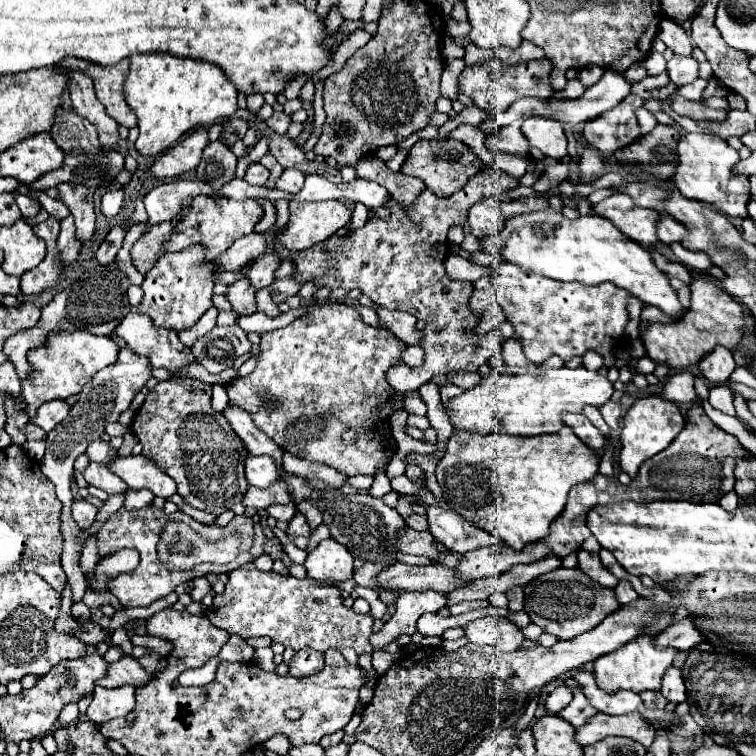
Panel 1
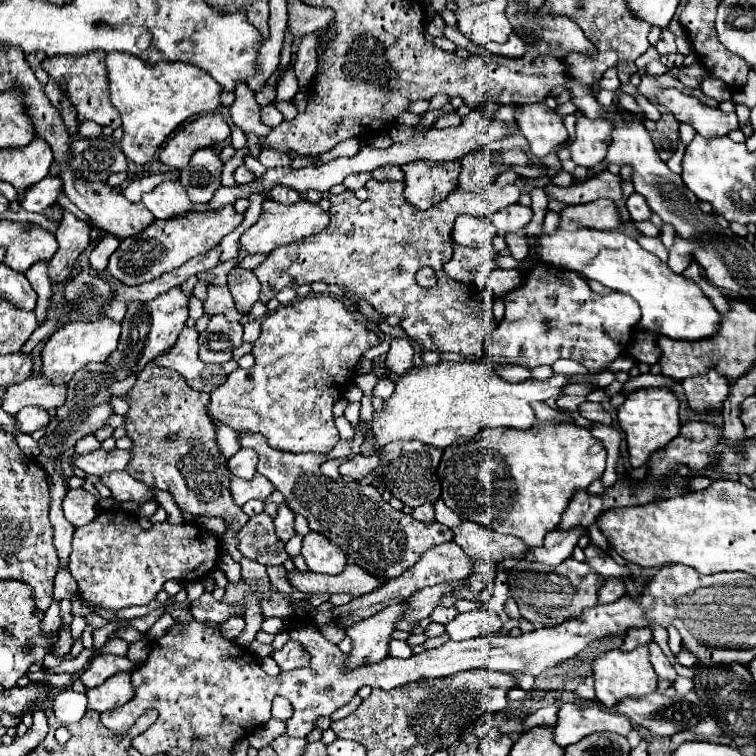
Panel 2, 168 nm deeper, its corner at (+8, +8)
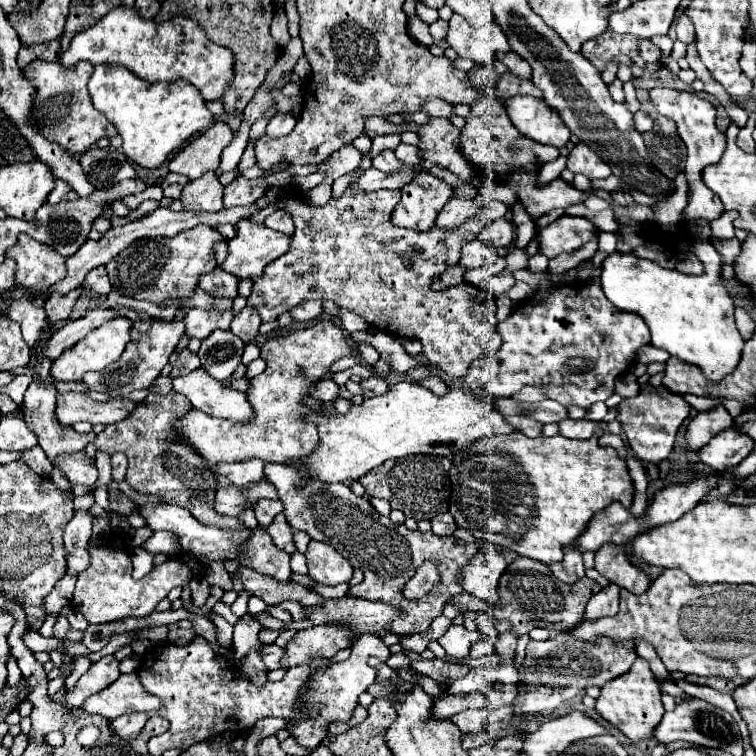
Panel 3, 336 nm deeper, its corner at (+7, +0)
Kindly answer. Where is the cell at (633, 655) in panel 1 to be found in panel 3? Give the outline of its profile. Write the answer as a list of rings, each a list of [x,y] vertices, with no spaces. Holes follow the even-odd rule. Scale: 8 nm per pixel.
[[[636,659],[634,665],[630,667],[630,671],[626,671],[624,675],[618,675],[614,679],[610,679],[604,687],[600,697],[596,699],[596,711],[614,727],[618,727],[630,741],[640,741],[646,737],[652,737],[654,725],[658,725],[658,721],[662,719],[664,713],[664,705],[662,705],[662,693],[658,689],[658,679],[654,677],[654,673],[648,667],[646,659]]]

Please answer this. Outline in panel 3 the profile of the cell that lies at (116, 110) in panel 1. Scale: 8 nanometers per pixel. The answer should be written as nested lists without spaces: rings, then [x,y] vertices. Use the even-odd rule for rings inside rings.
[[[34,61],[34,65],[24,71],[24,75],[38,89],[38,95],[34,99],[34,121],[38,129],[42,129],[46,139],[56,141],[74,155],[88,151],[88,147],[102,137],[112,139],[114,135],[118,135],[116,127],[90,101],[86,85],[92,69],[94,67],[90,65],[90,61],[80,61],[78,65],[74,65],[74,69],[62,69],[62,65],[58,65],[56,61]]]

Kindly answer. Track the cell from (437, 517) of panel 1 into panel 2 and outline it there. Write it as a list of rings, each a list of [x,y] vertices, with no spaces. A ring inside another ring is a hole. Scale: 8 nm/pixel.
[[[463,521],[459,527],[453,527],[455,543],[473,559],[487,559],[493,563],[507,561],[509,557],[523,559],[529,547],[513,537],[513,535],[501,535],[493,529],[485,529],[483,525],[477,525],[473,521]]]

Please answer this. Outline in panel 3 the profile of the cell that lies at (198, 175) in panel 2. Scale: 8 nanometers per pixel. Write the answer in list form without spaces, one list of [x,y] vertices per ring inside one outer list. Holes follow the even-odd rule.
[[[208,171],[184,187],[180,201],[188,211],[220,211],[222,197],[224,187],[218,181],[218,175],[214,171]]]

